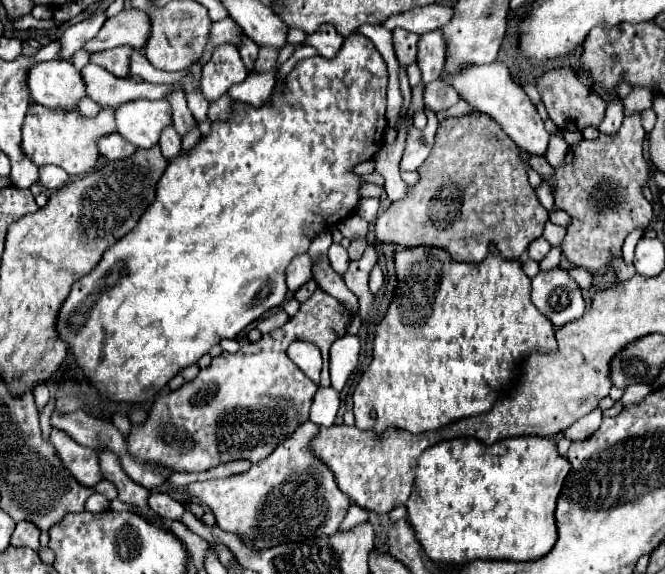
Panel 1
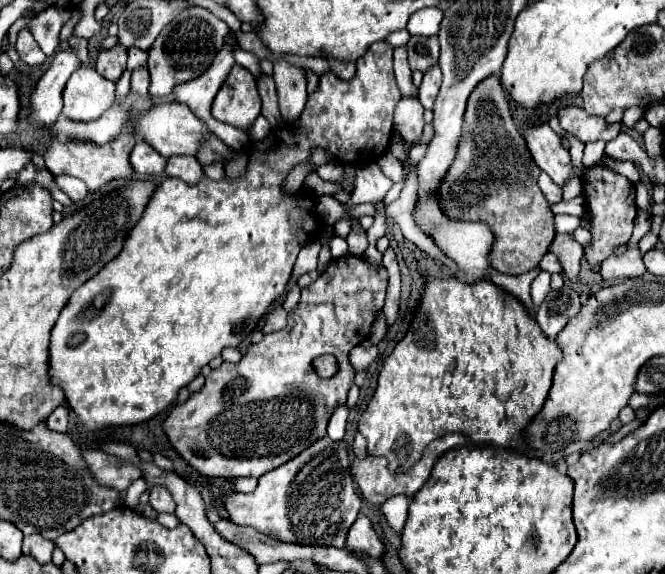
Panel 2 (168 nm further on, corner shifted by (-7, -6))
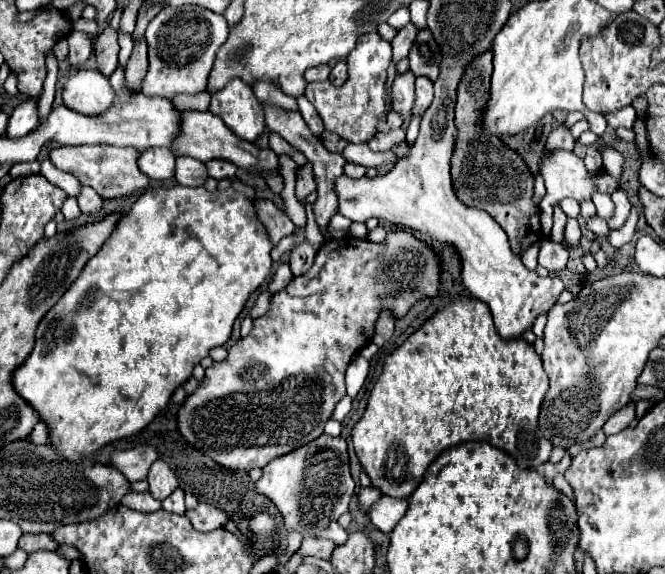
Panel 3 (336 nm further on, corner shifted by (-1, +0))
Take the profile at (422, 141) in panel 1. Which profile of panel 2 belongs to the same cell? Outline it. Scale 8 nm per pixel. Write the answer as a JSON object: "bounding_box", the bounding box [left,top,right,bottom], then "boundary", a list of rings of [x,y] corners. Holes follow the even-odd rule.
{"bounding_box":[394,97,424,143],"boundary":[[[402,97],[394,113],[394,131],[398,131],[402,139],[414,143],[422,135],[422,127],[424,127],[422,113],[424,107],[416,97]]]}

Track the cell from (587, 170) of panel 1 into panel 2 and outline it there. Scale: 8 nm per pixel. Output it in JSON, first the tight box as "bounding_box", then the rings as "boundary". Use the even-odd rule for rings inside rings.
{"bounding_box":[584,167,636,269],"boundary":[[[590,167],[584,173],[584,191],[586,191],[586,209],[590,213],[590,231],[592,245],[584,247],[588,263],[596,269],[606,257],[612,255],[614,247],[626,243],[632,237],[634,219],[636,219],[636,203],[634,203],[634,185],[624,175],[608,169],[608,167]]]}

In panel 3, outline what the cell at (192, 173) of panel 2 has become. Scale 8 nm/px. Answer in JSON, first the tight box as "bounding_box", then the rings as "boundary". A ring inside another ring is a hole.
{"bounding_box":[176,157,208,187],"boundary":[[[176,157],[176,181],[186,187],[198,187],[204,185],[208,173],[206,165],[194,157]]]}

